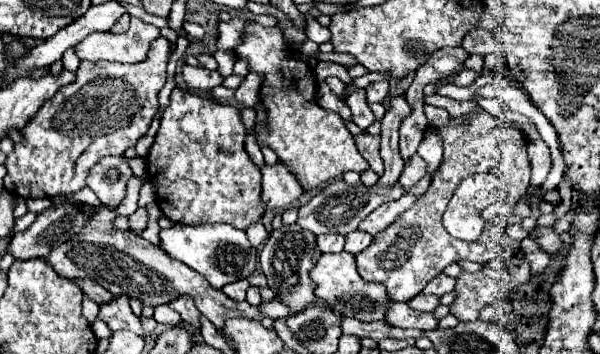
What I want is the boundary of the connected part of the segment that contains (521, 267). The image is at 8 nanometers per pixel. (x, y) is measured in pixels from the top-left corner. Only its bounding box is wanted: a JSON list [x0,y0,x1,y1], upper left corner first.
[452,258,530,320]

